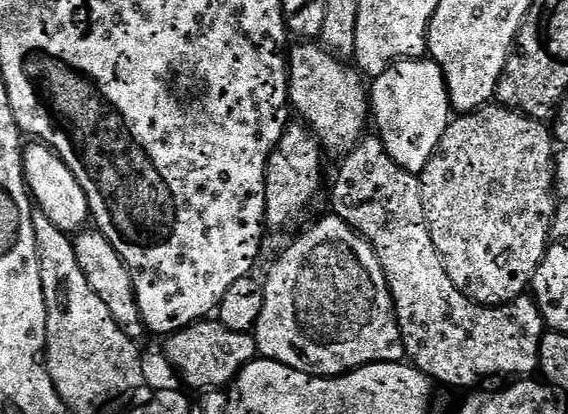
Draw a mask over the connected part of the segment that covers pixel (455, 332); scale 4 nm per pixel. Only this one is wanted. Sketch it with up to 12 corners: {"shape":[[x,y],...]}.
{"shape":[[376,136],[340,159],[333,210],[377,253],[405,358],[445,386],[529,376],[532,297],[451,284],[421,179]]}

